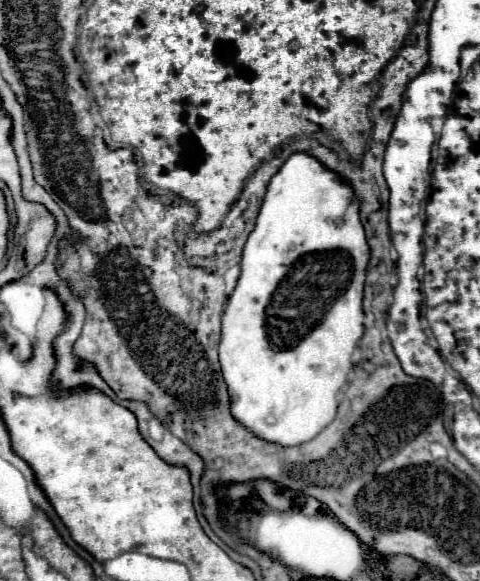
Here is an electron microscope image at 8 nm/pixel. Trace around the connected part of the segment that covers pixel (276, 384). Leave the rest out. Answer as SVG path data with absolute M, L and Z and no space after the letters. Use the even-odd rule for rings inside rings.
M294 152L284 166L272 176L268 184L268 192L264 196L264 202L258 212L256 226L252 234L248 236L242 252L242 272L236 282L236 288L228 300L228 306L222 316L222 330L220 330L220 344L218 344L218 358L220 358L220 368L224 382L228 386L230 394L230 414L246 426L252 434L258 434L258 438L266 442L274 442L280 446L298 446L314 436L318 436L336 416L336 406L338 406L338 392L346 386L346 376L352 370L352 352L356 350L362 334L364 334L364 310L362 310L362 288L364 288L364 278L366 278L366 266L370 258L370 248L366 244L366 236L360 224L360 214L358 214L360 202L354 196L354 190L350 182L342 180L336 172L324 168L316 158L308 156L306 152Z

